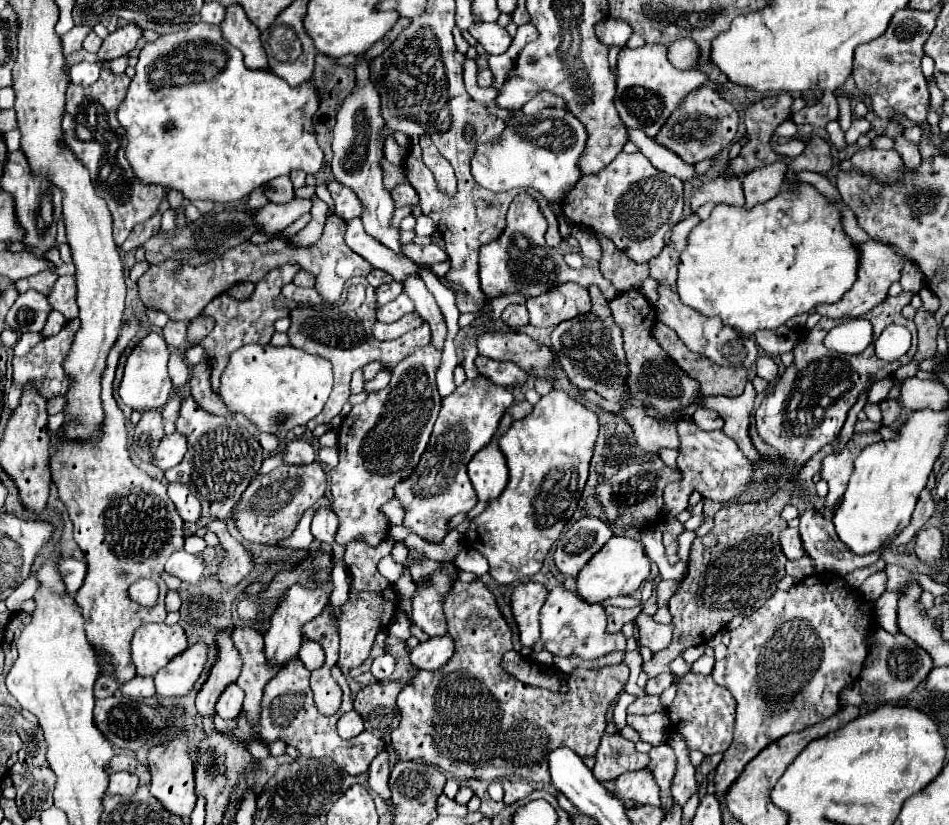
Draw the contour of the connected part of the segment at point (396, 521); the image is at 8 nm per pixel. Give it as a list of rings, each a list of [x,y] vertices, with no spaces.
[[[391,499],[387,505],[383,505],[383,513],[391,521],[391,525],[403,525],[405,509],[403,509],[403,505],[401,505],[399,499]]]

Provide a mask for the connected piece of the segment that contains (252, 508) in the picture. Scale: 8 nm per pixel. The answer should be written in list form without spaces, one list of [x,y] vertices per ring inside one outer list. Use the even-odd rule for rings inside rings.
[[[313,461],[309,465],[281,465],[271,473],[257,475],[249,483],[239,503],[233,507],[231,519],[243,539],[247,539],[249,543],[261,543],[273,549],[281,549],[279,543],[293,535],[305,509],[321,499],[325,495],[325,489],[325,473],[319,461]]]

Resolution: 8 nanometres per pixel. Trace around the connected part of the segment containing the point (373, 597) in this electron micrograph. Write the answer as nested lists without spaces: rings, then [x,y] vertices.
[[[387,537],[377,547],[369,547],[361,541],[355,541],[355,543],[349,543],[349,547],[345,549],[343,563],[347,567],[351,583],[349,583],[349,599],[339,607],[341,615],[337,619],[339,637],[341,637],[337,665],[341,669],[353,669],[353,667],[363,665],[363,661],[371,653],[375,637],[379,633],[387,633],[387,627],[389,627],[389,623],[391,623],[391,619],[397,611],[397,605],[399,605],[397,593],[395,593],[393,585],[389,581],[385,581],[385,577],[381,577],[379,571],[377,571],[379,559],[389,555],[391,549],[393,549],[393,539],[391,537]]]

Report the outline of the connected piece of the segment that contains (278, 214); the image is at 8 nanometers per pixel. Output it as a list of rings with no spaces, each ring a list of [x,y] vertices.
[[[295,199],[285,205],[267,203],[255,211],[255,223],[263,227],[263,233],[277,233],[297,221],[301,215],[309,213],[311,199]]]

